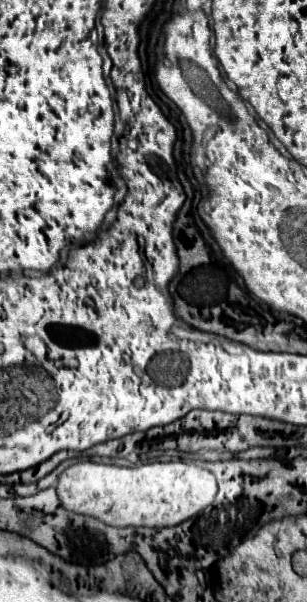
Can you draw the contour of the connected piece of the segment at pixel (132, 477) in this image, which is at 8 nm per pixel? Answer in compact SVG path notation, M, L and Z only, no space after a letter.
M83 461L65 469L57 483L57 493L65 509L91 515L113 527L175 527L209 507L217 491L217 481L211 471L183 461L139 467Z

